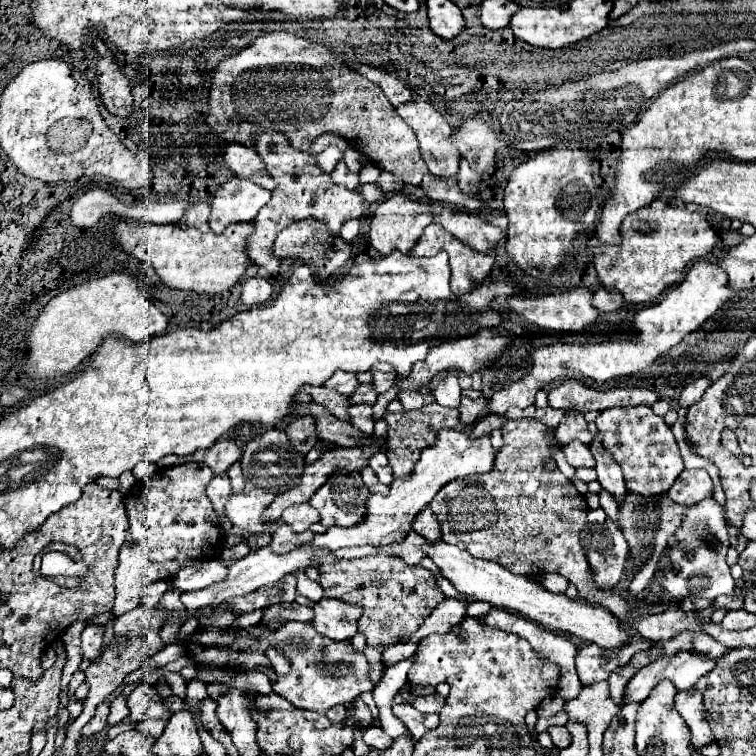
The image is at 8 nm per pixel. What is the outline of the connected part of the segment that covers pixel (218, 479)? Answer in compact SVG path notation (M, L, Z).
M217 474L217 476L213 476L213 480L211 480L209 486L207 486L207 496L209 496L209 500L213 502L213 506L215 506L215 510L217 510L219 514L223 514L223 506L225 506L225 502L227 502L229 494L231 494L229 476L227 476L227 474Z

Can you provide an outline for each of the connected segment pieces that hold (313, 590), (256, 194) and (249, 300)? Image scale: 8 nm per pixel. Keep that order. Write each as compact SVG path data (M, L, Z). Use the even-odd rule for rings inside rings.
M297 574L297 590L303 596L307 596L309 600L319 600L319 594L321 594L319 584L317 582L311 582L305 574Z
M231 178L213 196L209 228L221 234L233 222L253 222L259 210L271 200L271 192L243 178Z
M247 278L243 282L241 302L251 308L251 306L267 302L271 298L271 294L273 294L273 286L269 284L269 280L265 280L265 278Z

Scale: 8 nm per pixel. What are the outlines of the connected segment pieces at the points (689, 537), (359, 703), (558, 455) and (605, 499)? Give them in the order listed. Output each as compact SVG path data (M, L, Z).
M705 498L695 504L685 516L681 528L675 532L677 542L669 548L671 570L665 576L665 590L671 598L699 596L713 600L721 594L731 596L735 590L735 580L731 578L730 566L726 562L730 547L728 525L723 520L723 506L713 498Z
M361 698L353 700L353 706L355 706L355 720L357 720L357 724L359 724L361 728L367 728L367 726L371 726L371 722L373 722L373 716L371 716L369 708L363 704L363 700L361 700Z
M555 448L553 458L559 471L561 471L568 479L571 480L576 472L576 469L567 462L563 452L560 450L560 448Z
M601 490L601 494L599 494L599 498L601 498L601 508L609 514L609 518L617 524L617 504L615 504L615 500L613 500L613 496L609 496L605 490Z

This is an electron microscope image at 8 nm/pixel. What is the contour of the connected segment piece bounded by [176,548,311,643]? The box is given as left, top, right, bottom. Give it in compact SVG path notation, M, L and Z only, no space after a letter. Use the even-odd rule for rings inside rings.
M261 548L257 552L251 552L247 554L243 560L235 562L233 566L229 566L229 574L223 582L217 582L217 584L211 584L203 590L195 590L195 592L185 592L181 596L181 602L185 604L185 609L189 612L189 620L183 624L177 632L176 640L183 642L189 634L193 634L197 630L197 620L195 620L195 614L197 610L201 610L203 606L209 606L209 604L219 604L219 602L225 602L229 598L235 598L235 596L245 596L249 594L251 590L257 590L257 588L263 588L263 586L271 586L273 582L277 582L279 578L283 578L285 574L289 572L295 572L295 570L305 570L305 566L309 564L309 558L311 558L311 552L309 550L295 550L295 552L289 552L289 554L273 554L269 548Z

